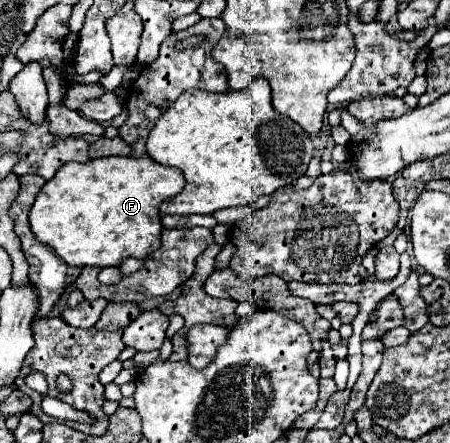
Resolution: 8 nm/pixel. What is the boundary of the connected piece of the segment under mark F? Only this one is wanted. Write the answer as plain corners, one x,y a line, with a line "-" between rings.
100,157
88,163
68,163
56,171
56,175
40,189
32,211
30,229
36,239
48,245
62,261
76,267
116,267
122,259
146,259
160,249
160,203
178,195
184,189
184,175
176,167
166,167
142,157

